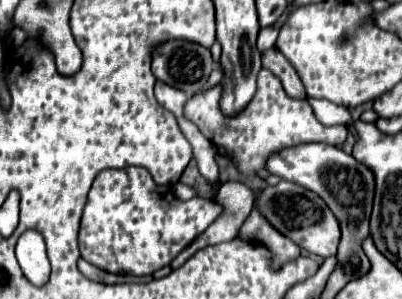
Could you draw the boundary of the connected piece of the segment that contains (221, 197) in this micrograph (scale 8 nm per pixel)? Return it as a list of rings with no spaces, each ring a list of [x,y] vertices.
[[[224,182],[218,190],[216,202],[224,206],[222,216],[210,224],[206,228],[206,232],[202,232],[188,248],[184,248],[178,254],[178,268],[190,258],[194,256],[198,250],[210,246],[210,244],[220,244],[220,242],[230,242],[238,236],[240,226],[244,224],[244,220],[248,218],[252,204],[254,204],[254,192],[244,186],[242,182]]]

